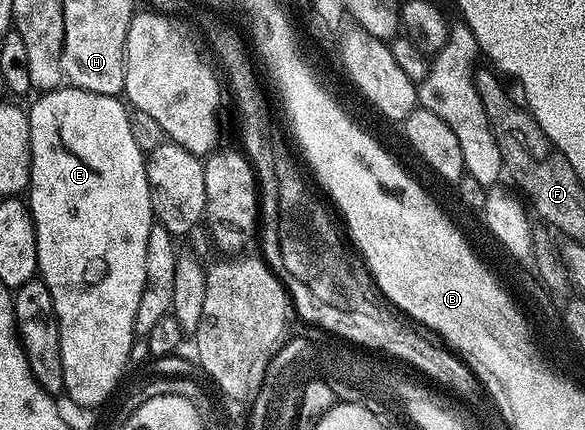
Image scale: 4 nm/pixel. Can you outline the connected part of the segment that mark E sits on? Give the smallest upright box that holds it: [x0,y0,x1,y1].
[26,87,154,406]

